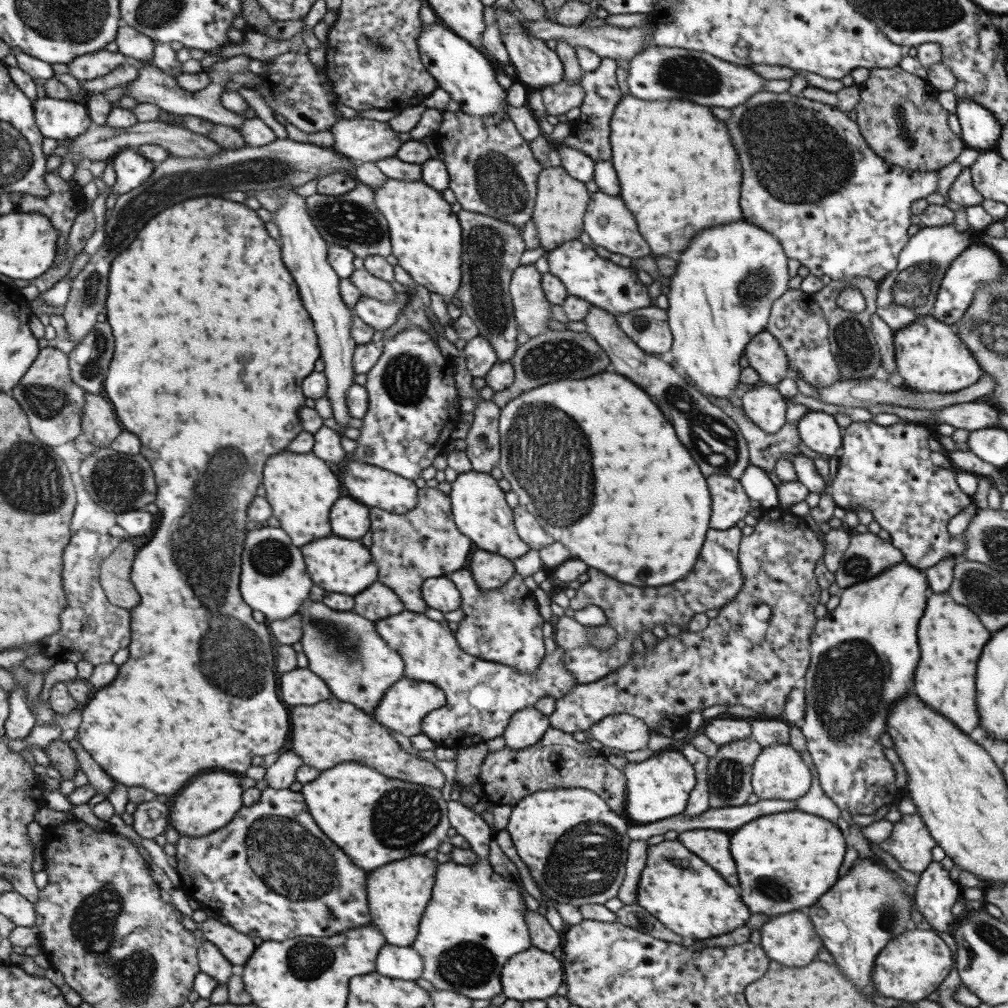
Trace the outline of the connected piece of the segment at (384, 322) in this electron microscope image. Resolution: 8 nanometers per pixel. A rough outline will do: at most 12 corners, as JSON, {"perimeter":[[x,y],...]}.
{"perimeter":[[361,295],[352,311],[375,331],[396,322],[410,295],[392,302]]}

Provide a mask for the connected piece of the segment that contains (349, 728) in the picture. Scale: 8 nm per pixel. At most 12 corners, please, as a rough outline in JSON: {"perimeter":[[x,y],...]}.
{"perimeter":[[354,704],[290,708],[292,750],[328,770],[356,760],[437,789],[434,763],[408,754]]}

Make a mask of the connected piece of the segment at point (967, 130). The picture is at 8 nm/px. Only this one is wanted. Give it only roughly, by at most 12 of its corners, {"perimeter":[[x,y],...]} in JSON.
{"perimeter":[[957,100],[966,147],[995,149],[1003,126],[974,100]]}

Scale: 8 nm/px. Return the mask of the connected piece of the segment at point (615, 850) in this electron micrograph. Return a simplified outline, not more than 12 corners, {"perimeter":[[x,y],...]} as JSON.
{"perimeter":[[585,788],[519,800],[507,828],[539,889],[604,905],[628,822]]}

